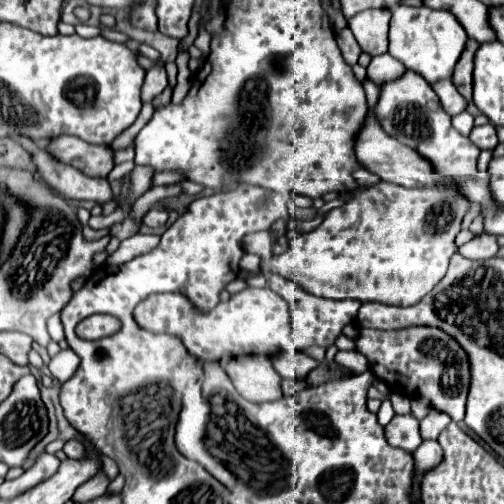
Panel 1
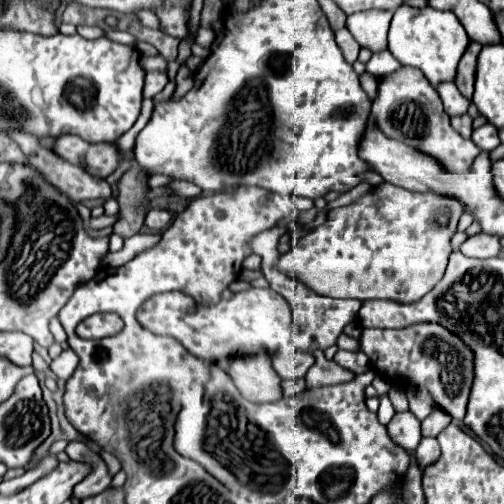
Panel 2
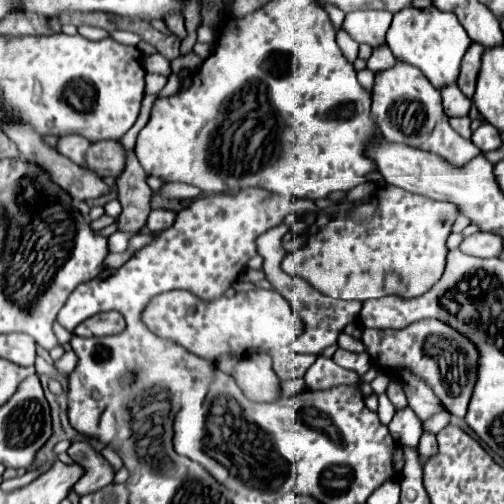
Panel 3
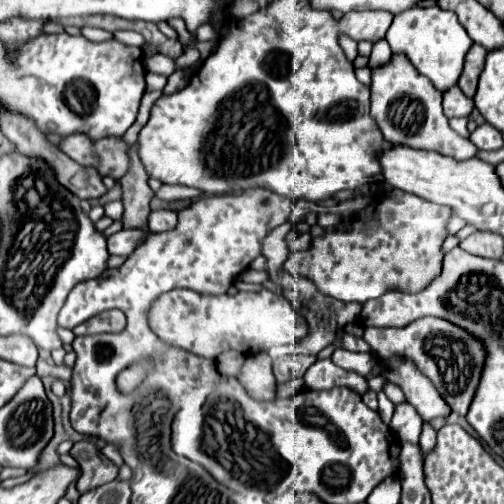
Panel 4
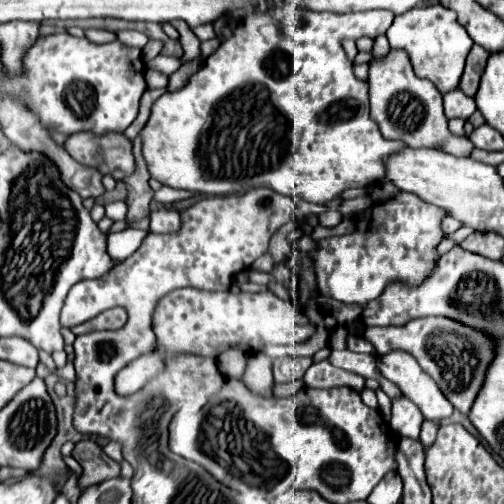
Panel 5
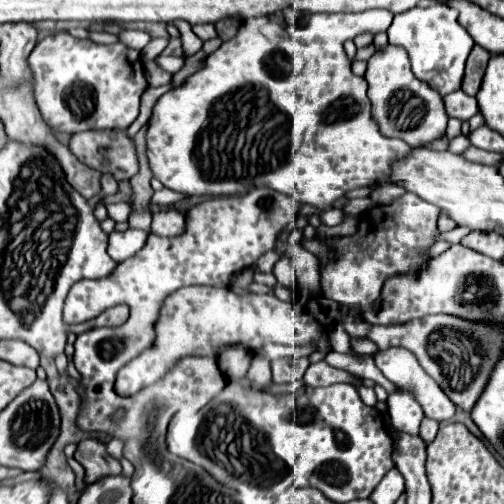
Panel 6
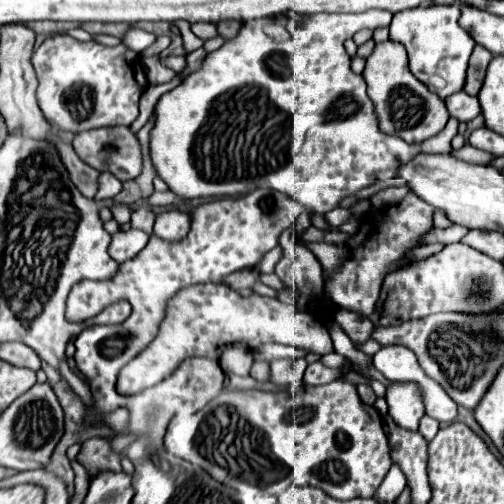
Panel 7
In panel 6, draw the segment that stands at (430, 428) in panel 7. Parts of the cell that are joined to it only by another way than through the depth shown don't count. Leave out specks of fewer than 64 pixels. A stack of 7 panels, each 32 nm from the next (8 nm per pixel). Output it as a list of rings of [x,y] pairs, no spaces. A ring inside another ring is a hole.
[[[424,418],[422,424],[420,424],[420,436],[424,438],[426,444],[430,444],[434,440],[436,432],[438,432],[438,422],[436,420],[430,420],[430,418]]]

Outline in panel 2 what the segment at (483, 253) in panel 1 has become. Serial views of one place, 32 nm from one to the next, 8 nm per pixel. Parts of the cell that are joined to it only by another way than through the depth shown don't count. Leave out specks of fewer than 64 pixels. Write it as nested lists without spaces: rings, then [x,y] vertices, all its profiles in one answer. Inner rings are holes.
[[[480,232],[480,234],[470,236],[460,246],[460,252],[464,252],[464,256],[472,256],[472,258],[492,258],[492,256],[498,256],[500,248],[502,246],[500,246],[500,238],[498,236]]]

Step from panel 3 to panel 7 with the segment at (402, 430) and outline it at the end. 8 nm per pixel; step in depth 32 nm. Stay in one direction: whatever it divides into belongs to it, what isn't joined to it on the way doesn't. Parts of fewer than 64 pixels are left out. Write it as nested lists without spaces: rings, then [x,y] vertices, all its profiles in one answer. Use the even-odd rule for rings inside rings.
[[[390,382],[386,388],[388,414],[396,420],[396,424],[418,430],[418,420],[424,412],[422,392],[416,382]]]

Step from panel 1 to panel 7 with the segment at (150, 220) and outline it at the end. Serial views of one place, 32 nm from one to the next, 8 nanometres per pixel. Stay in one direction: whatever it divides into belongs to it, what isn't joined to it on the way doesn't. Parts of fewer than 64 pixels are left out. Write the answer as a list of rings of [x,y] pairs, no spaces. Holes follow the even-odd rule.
[[[172,210],[172,212],[164,212],[156,216],[156,224],[154,224],[154,234],[166,242],[180,242],[188,236],[190,232],[190,224],[192,218],[190,214]]]

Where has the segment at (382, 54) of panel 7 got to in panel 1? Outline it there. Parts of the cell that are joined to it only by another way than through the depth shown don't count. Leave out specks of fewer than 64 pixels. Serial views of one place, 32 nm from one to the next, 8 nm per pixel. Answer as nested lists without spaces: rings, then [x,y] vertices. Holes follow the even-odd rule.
[[[406,70],[396,80],[380,86],[380,98],[374,106],[374,116],[388,136],[394,136],[402,144],[420,152],[426,160],[432,160],[440,174],[466,176],[476,172],[476,156],[480,150],[452,128],[450,116],[444,112],[436,92],[418,72]]]

